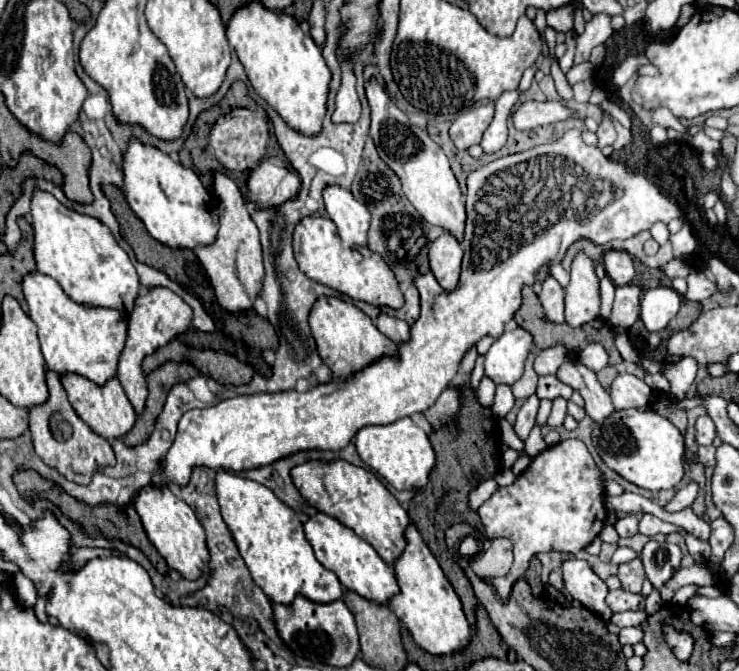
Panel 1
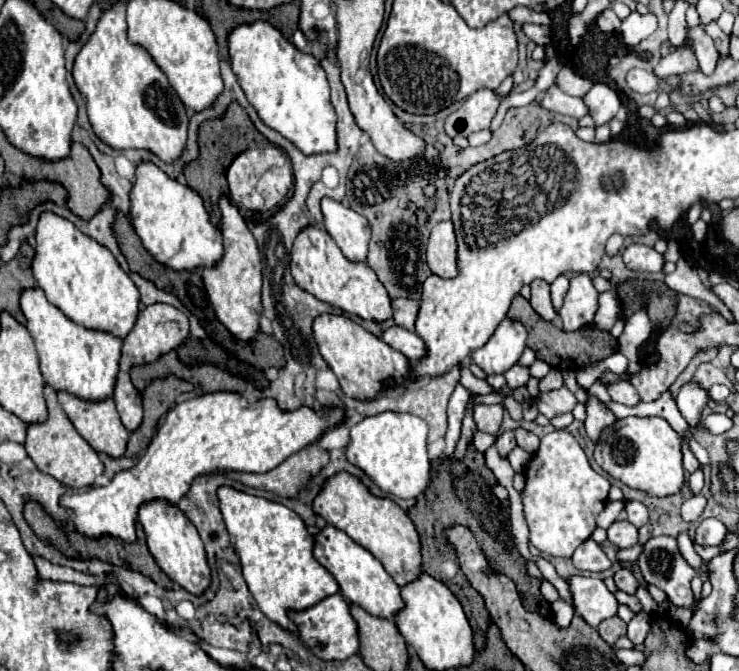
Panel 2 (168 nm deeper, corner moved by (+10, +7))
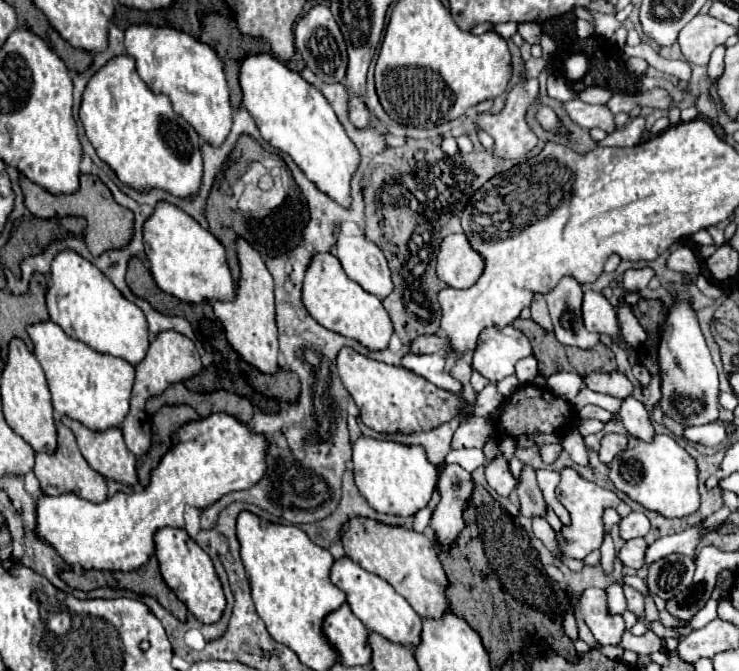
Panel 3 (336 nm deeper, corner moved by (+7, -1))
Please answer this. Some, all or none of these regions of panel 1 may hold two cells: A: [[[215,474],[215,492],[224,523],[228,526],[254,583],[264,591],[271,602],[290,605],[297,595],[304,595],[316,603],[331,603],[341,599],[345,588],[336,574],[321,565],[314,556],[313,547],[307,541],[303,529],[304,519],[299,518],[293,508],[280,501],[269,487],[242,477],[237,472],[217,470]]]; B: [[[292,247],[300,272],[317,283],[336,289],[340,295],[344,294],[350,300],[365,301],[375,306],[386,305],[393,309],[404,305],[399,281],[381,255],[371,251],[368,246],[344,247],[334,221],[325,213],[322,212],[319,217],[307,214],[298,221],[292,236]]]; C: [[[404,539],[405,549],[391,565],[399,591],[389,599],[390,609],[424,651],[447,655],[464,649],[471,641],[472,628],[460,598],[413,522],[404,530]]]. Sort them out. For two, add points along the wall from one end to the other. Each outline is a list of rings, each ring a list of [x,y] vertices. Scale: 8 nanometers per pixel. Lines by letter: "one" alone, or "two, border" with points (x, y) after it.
A: one
B: one
C: one

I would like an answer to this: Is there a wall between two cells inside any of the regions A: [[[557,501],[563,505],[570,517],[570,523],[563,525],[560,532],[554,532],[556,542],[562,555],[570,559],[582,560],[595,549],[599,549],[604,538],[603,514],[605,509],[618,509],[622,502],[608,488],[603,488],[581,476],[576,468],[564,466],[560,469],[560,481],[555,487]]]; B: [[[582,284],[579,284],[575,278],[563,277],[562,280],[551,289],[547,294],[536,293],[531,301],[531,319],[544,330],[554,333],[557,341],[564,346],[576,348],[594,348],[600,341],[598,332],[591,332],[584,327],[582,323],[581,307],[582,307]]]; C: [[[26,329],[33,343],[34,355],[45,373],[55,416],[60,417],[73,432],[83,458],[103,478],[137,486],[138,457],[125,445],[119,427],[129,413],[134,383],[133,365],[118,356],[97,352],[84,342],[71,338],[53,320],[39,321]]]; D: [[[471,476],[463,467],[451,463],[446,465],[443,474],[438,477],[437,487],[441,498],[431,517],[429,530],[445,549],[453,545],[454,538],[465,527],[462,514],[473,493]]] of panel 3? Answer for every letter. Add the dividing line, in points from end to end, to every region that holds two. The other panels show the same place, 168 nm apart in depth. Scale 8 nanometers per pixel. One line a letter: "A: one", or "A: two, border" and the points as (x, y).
A: one
B: two, border (546, 294), (547, 309), (553, 331)
C: two, border (60, 417), (63, 415), (72, 417), (92, 429), (102, 430), (113, 425), (118, 426)
D: one

